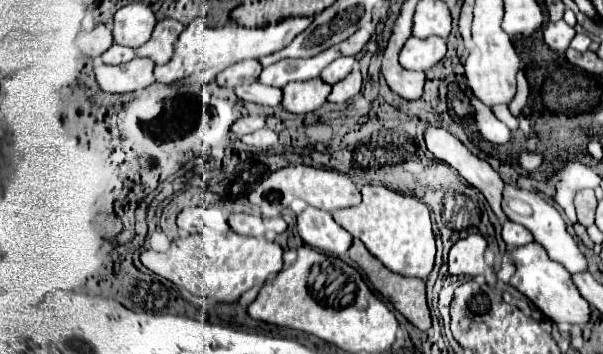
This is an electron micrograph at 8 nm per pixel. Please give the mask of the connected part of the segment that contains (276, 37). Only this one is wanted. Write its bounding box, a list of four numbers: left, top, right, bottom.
[155,17,313,83]

